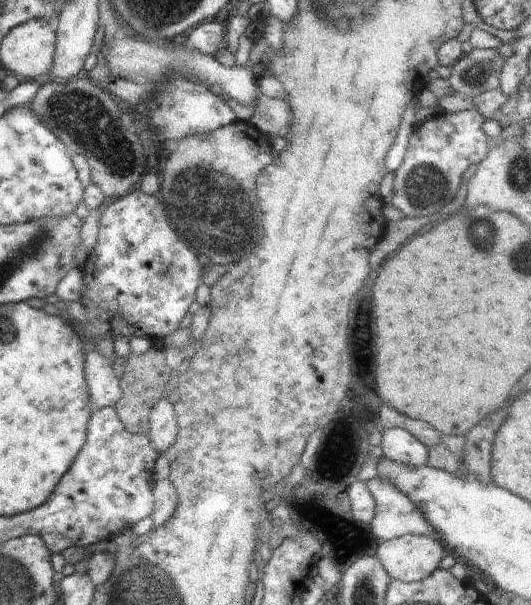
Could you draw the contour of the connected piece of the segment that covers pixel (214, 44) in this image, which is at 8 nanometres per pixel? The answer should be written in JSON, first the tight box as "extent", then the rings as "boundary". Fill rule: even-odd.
{"extent":[186,21,227,56],"boundary":[[[209,21],[197,25],[187,37],[186,45],[204,55],[215,56],[216,52],[226,46],[227,36],[223,25],[217,21]]]}

